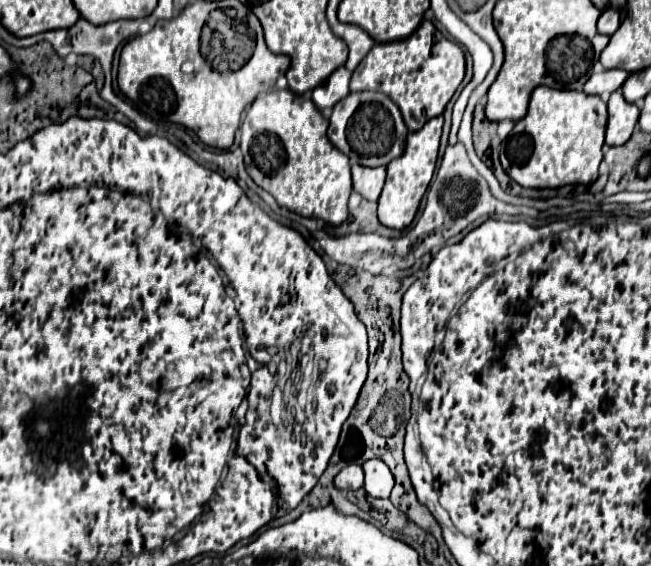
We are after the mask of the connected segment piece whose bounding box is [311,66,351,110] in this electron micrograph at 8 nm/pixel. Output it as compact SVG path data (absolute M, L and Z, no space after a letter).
M345 66L337 68L323 84L319 84L313 90L311 100L315 102L315 106L319 110L331 108L331 106L335 106L335 102L345 98L349 94L349 78L351 78L351 72Z

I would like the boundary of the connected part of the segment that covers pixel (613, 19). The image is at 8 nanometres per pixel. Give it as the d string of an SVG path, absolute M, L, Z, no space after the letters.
M613 8L603 10L599 20L597 20L597 32L611 36L617 28L619 28L619 12L613 10Z

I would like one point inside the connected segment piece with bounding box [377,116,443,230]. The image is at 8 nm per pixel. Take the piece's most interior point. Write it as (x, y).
(408, 177)

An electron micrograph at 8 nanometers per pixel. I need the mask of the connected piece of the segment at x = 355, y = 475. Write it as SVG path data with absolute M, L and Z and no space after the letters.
M349 464L345 466L335 478L335 488L339 490L359 490L363 486L363 468L357 466L357 464Z

